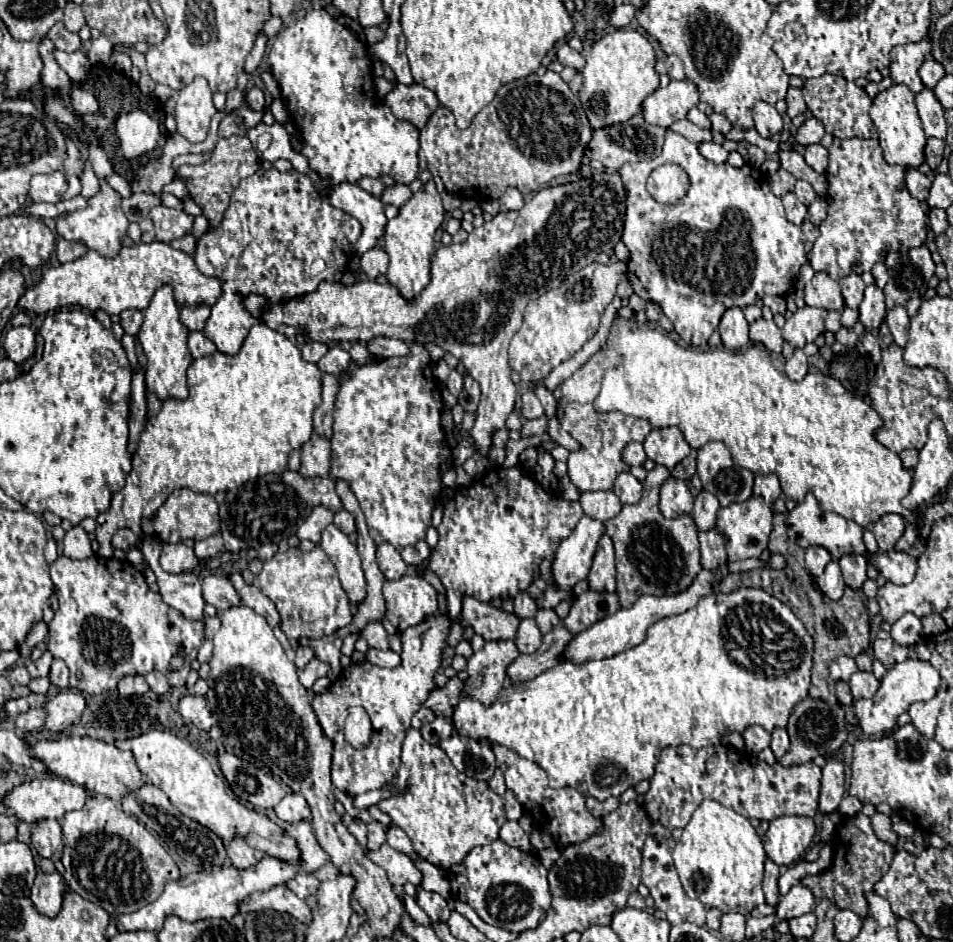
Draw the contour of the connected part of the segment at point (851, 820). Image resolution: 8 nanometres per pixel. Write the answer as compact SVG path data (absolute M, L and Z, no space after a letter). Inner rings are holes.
M863 813L855 815L855 817L847 817L839 829L833 835L833 865L831 869L805 877L801 883L805 887L809 887L813 891L813 895L817 899L821 897L829 897L837 903L839 909L851 909L855 911L859 917L867 915L867 901L865 901L865 891L871 891L873 885L889 871L891 867L891 859L895 855L895 847L887 841L881 841L873 827L869 817L865 817Z

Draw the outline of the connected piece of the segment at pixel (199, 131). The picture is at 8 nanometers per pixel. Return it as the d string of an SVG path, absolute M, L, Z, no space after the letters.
M195 77L193 83L189 83L177 93L177 131L193 143L205 141L211 117L217 113L211 95L213 93L203 77Z

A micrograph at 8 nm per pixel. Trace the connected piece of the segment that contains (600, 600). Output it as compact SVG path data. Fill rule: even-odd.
M589 589L573 601L571 611L567 619L563 621L563 625L573 633L581 633L593 623L613 615L619 609L621 605L619 605L617 593L599 593L599 591Z

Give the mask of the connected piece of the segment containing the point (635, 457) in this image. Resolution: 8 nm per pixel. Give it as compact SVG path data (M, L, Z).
M629 443L625 449L623 449L623 459L627 465L643 465L647 461L647 455L645 455L645 449L641 443Z

